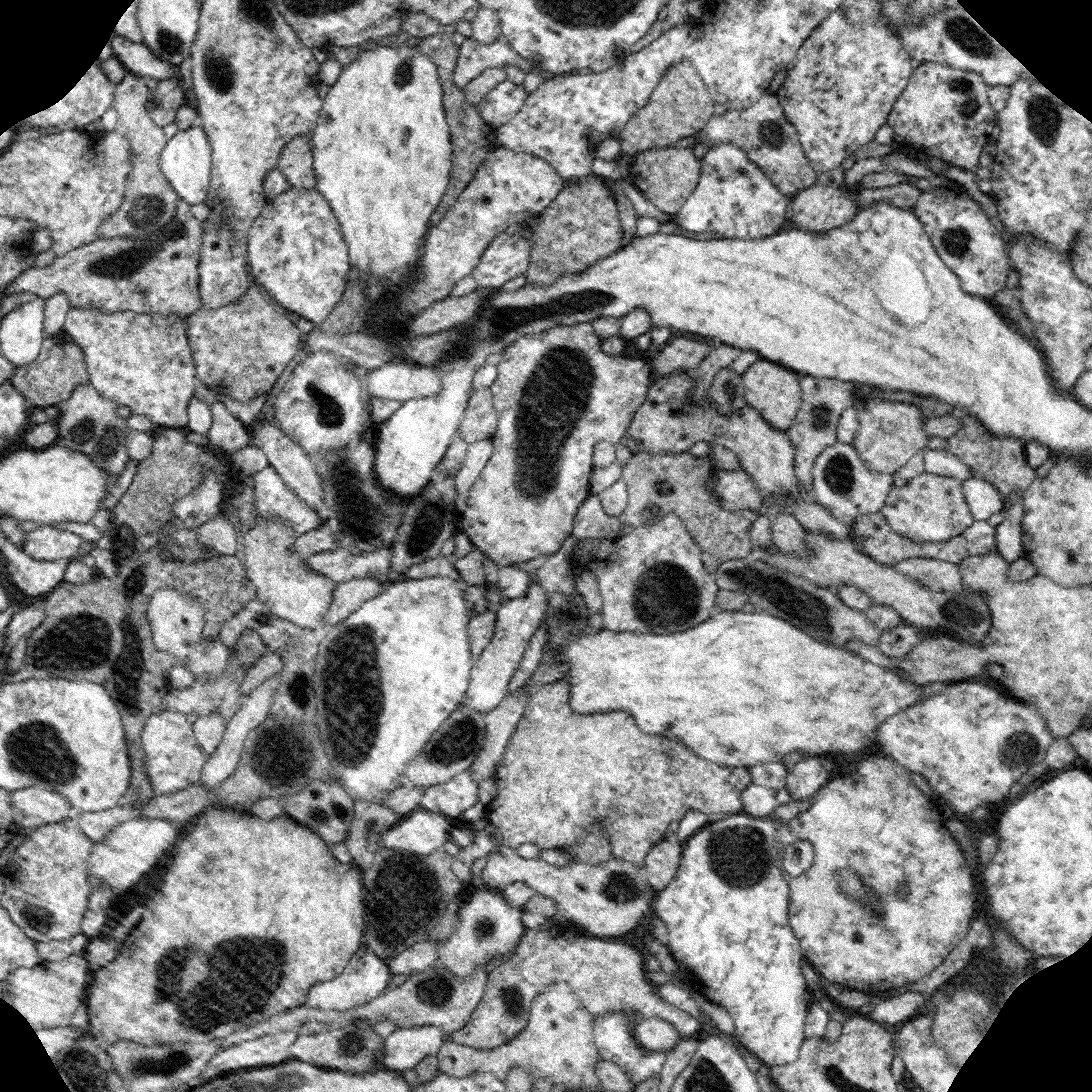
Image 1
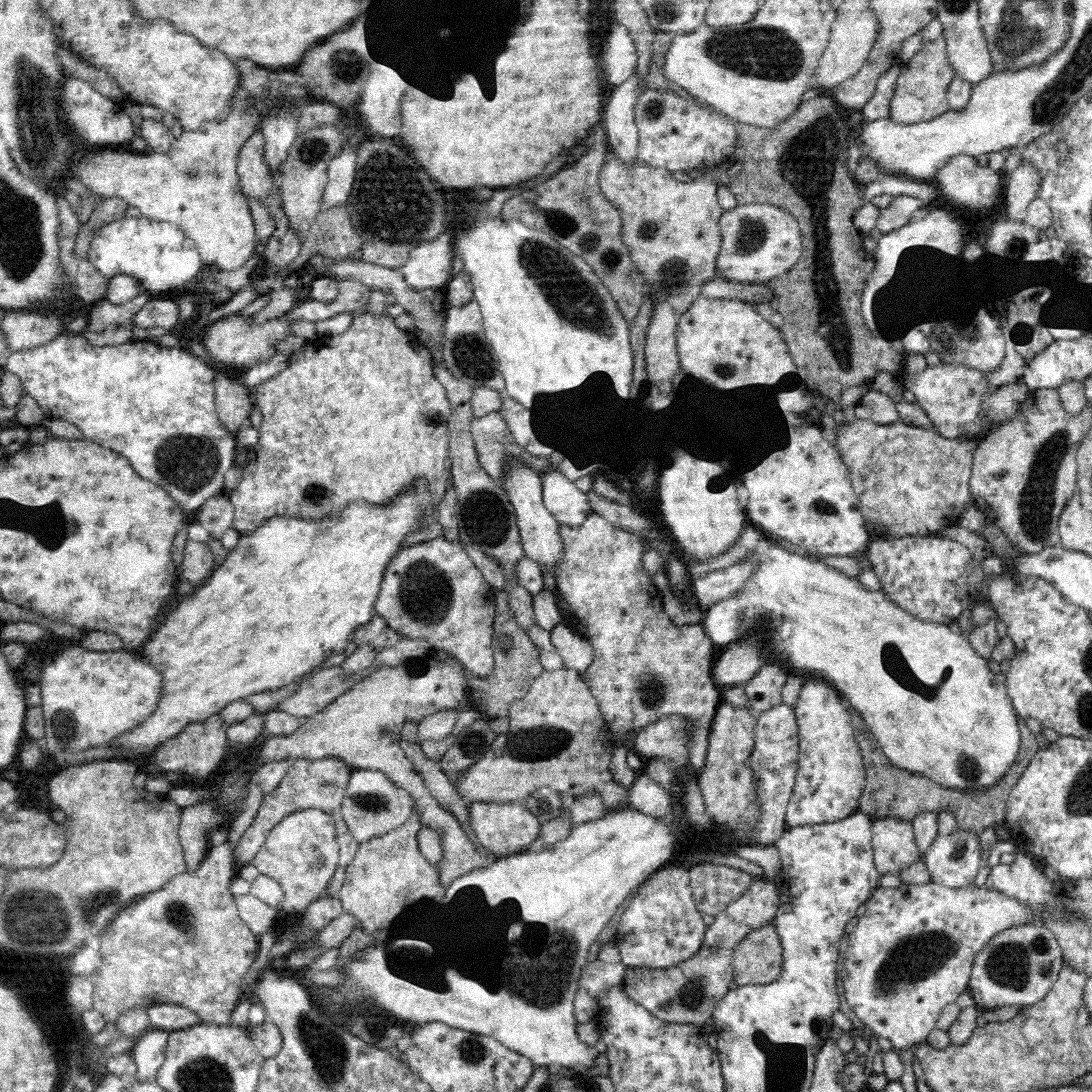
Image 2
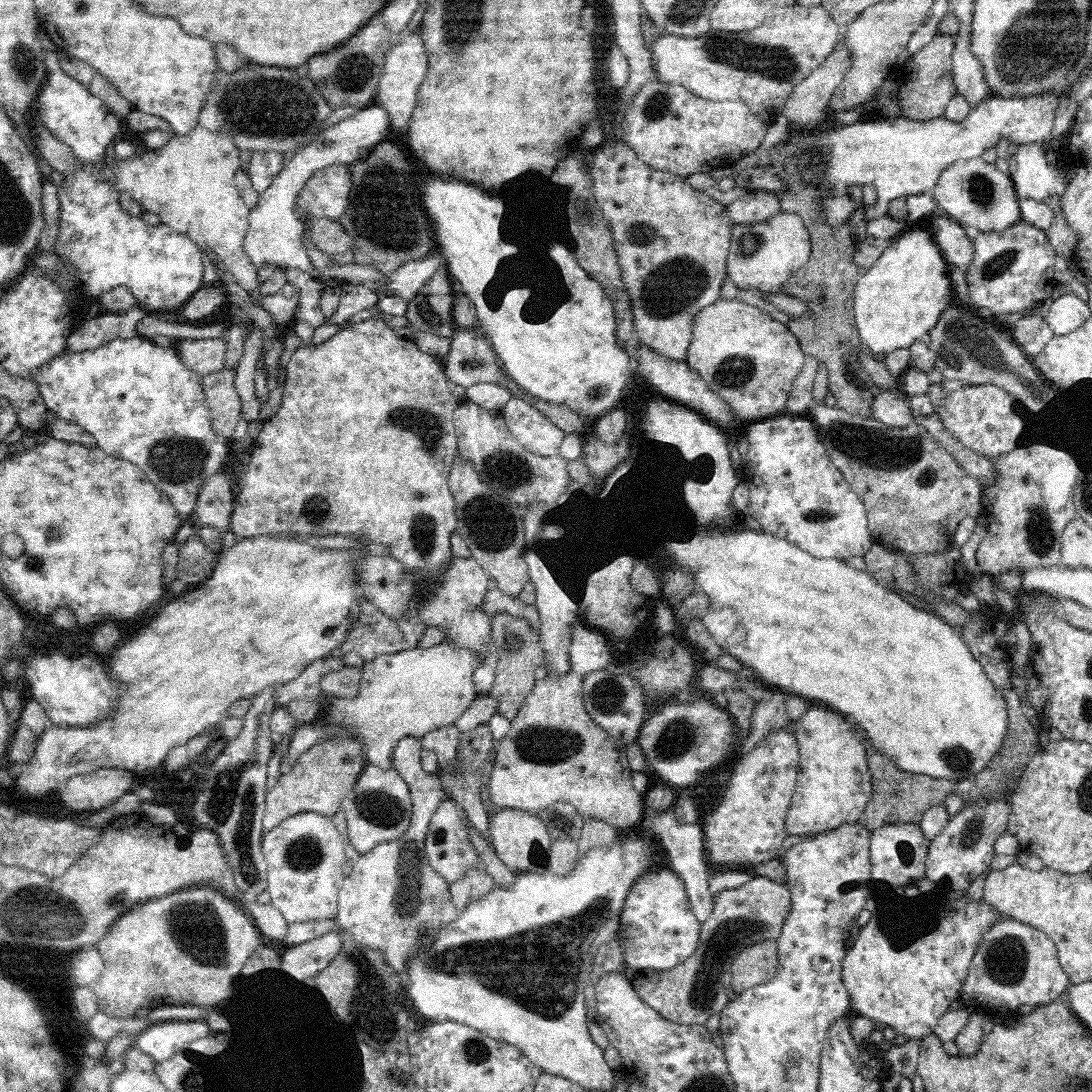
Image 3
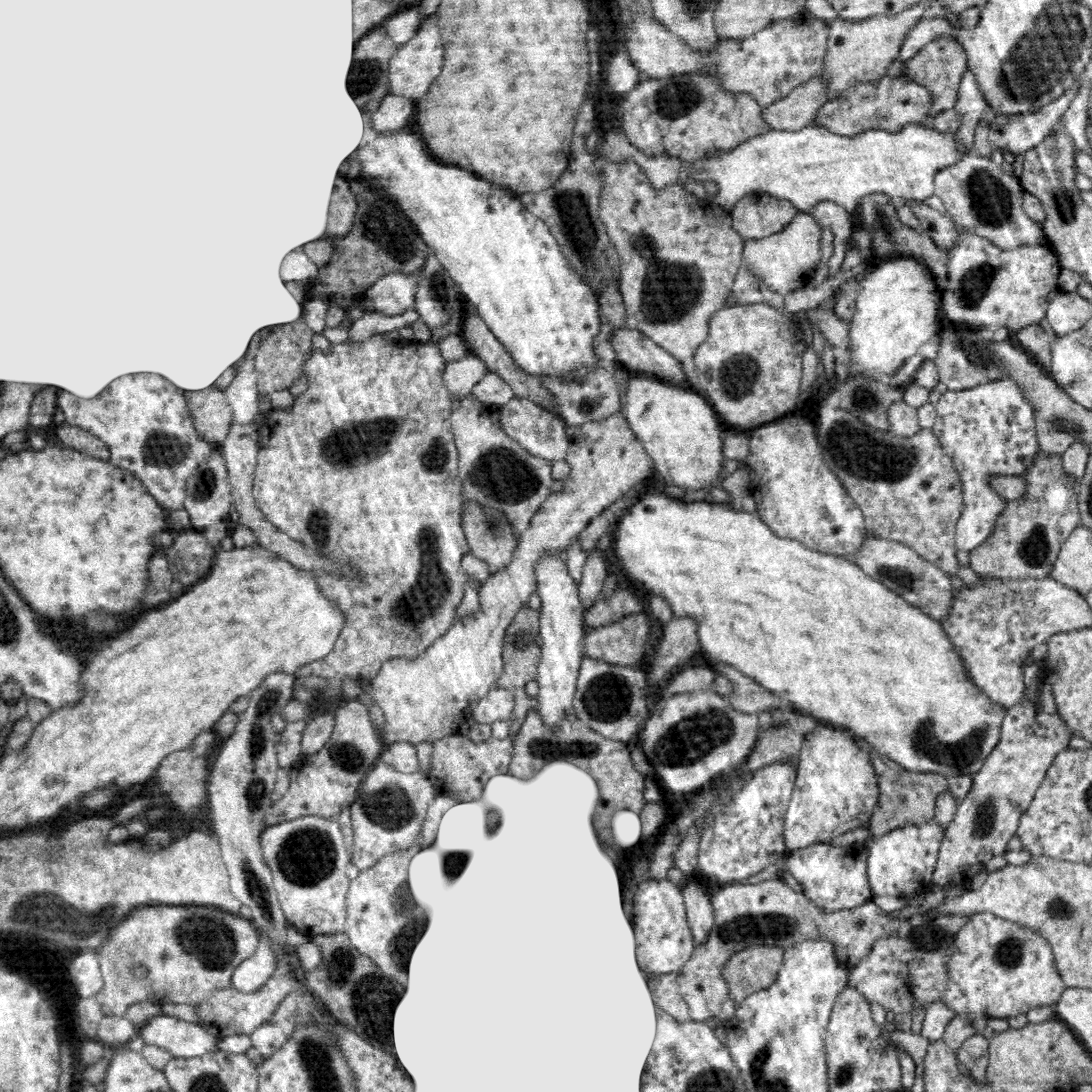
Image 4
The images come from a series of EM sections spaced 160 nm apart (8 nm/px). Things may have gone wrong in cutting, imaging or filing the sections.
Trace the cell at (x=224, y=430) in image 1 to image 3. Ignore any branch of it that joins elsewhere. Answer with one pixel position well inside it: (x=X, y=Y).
(x=893, y=409)

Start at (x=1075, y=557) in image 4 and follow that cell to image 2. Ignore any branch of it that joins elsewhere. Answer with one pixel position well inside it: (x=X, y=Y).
(x=1080, y=531)

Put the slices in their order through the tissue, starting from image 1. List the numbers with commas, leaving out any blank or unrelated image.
1, 2, 3, 4

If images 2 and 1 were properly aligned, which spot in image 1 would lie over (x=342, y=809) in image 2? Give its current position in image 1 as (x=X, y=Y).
(x=876, y=502)

